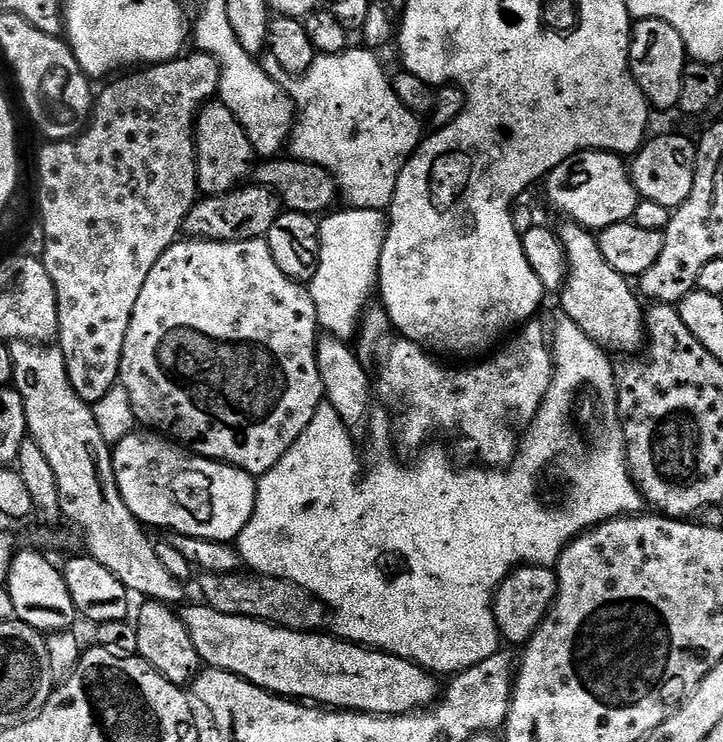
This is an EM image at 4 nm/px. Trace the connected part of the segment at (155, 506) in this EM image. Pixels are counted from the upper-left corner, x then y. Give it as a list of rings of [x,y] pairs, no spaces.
[[[137,430],[122,438],[122,442],[118,442],[112,448],[112,465],[118,490],[126,506],[136,515],[141,525],[149,529],[169,528],[169,533],[178,536],[226,544],[238,539],[246,522],[250,522],[254,514],[257,481],[249,472],[243,472],[241,468],[234,468],[231,464],[222,464],[215,460],[207,460],[205,456],[197,456],[159,434]]]

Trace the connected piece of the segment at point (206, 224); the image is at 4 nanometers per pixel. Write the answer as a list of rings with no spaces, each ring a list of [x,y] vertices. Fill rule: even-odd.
[[[241,186],[235,192],[224,196],[210,196],[197,199],[196,205],[184,220],[183,231],[193,240],[213,240],[214,242],[246,242],[263,240],[270,226],[280,217],[282,205],[269,188]]]

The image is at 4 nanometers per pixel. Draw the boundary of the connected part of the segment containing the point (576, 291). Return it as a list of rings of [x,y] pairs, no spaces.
[[[564,220],[558,228],[558,239],[560,241],[560,249],[564,251],[564,286],[558,293],[560,299],[559,311],[570,318],[570,322],[578,325],[578,330],[582,330],[582,334],[586,334],[586,338],[590,338],[597,346],[603,348],[609,354],[617,354],[616,352],[632,352],[628,354],[636,354],[645,347],[646,333],[644,330],[645,309],[640,309],[642,300],[630,285],[629,277],[618,274],[618,270],[614,270],[614,266],[610,266],[610,262],[606,262],[606,258],[602,255],[602,250],[596,241],[597,233],[591,228],[584,228],[581,224],[576,224],[572,220]]]

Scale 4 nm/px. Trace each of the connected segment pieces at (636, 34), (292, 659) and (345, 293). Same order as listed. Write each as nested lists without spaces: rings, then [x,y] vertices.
[[[637,20],[633,23],[628,68],[653,109],[676,108],[682,90],[682,74],[689,63],[690,57],[682,42],[682,34],[678,34],[670,22]]]
[[[203,602],[190,605],[182,612],[182,619],[194,642],[194,650],[198,650],[201,661],[208,668],[217,668],[240,676],[254,686],[265,688],[267,692],[277,696],[303,698],[332,710],[363,712],[365,716],[405,716],[408,712],[431,708],[442,692],[442,684],[438,682],[440,680],[413,661],[361,644],[352,644],[332,634],[320,636],[324,634],[319,631],[294,632],[285,628],[275,628],[272,624],[263,624],[250,618],[222,614]]]
[[[354,208],[347,214],[348,228],[338,229],[336,236],[321,235],[318,270],[312,283],[307,285],[308,293],[314,298],[321,329],[345,342],[351,341],[364,316],[368,299],[371,296],[373,299],[377,291],[382,246],[388,233],[388,221],[383,211]]]

